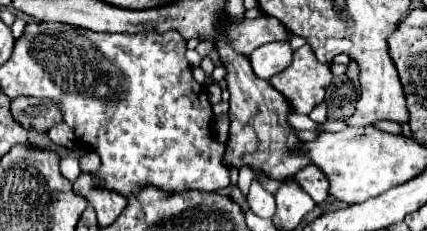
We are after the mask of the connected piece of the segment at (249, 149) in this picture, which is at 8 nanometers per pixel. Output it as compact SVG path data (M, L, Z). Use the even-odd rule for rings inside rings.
M216 42L216 50L220 56L222 66L226 66L226 84L230 92L230 136L226 142L226 154L224 154L224 166L240 170L242 166L250 166L254 176L264 174L272 180L282 180L286 176L296 174L308 164L308 158L292 154L292 148L300 142L294 134L294 128L288 124L290 104L286 98L274 90L266 80L260 80L254 76L250 62L244 54L238 54L236 50L230 50L226 42Z

